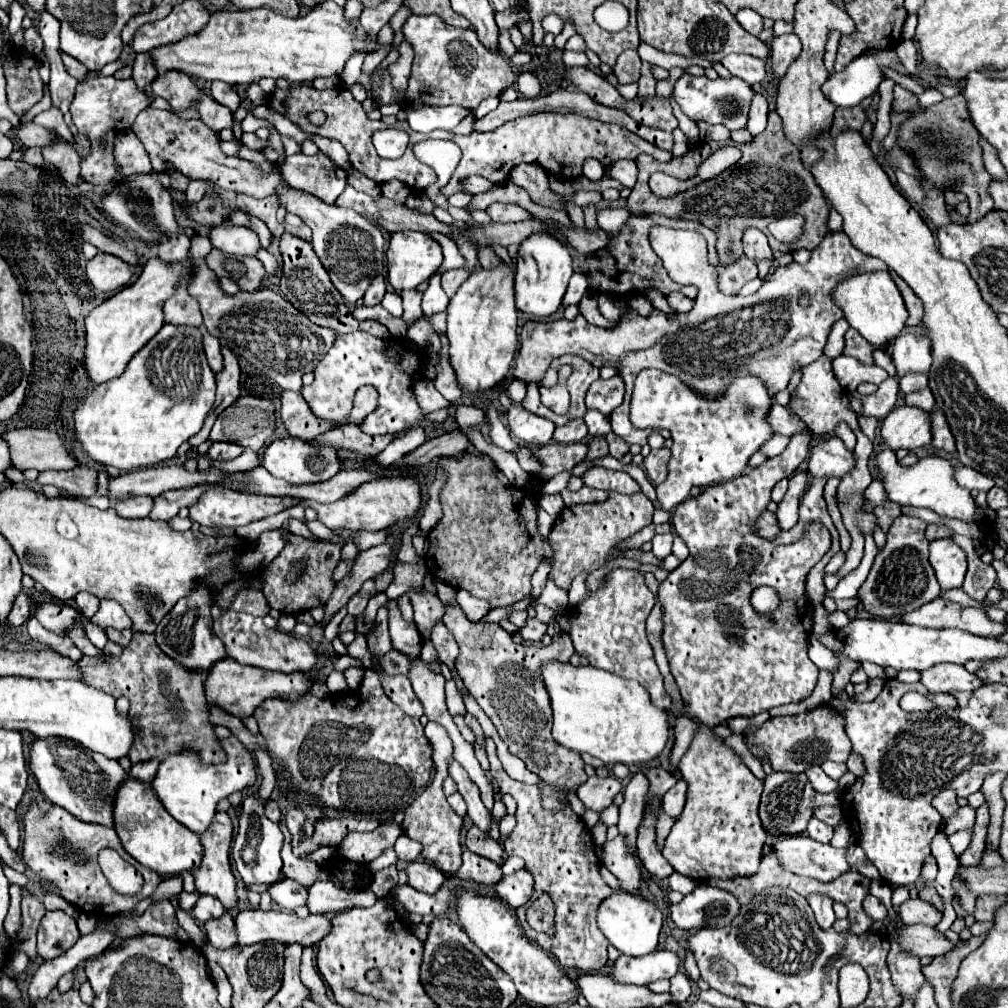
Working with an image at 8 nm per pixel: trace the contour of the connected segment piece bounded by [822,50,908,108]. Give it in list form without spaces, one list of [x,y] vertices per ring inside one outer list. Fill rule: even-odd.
[[[882,50],[880,54],[862,54],[850,62],[846,70],[834,72],[824,82],[822,92],[834,106],[856,106],[876,92],[878,84],[884,80],[884,68],[908,74],[894,50]]]

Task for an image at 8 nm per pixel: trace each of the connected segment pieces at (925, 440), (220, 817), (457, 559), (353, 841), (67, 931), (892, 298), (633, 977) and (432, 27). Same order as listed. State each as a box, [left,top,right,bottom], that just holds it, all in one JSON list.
[[880,406,932,450],[194,812,238,910],[426,442,588,608],[338,822,402,862],[38,910,80,960],[834,272,908,348],[608,950,678,986],[370,16,514,110]]

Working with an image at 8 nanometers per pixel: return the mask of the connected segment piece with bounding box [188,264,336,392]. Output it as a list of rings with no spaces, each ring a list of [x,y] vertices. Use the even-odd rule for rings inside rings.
[[[196,264],[196,274],[188,284],[188,292],[198,300],[204,316],[204,326],[212,336],[220,340],[220,346],[228,346],[236,356],[246,358],[254,368],[264,368],[264,374],[268,374],[284,390],[300,392],[302,374],[312,372],[336,340],[336,334],[332,330],[320,328],[310,322],[288,300],[284,300],[284,296],[270,288],[236,292],[236,296],[224,294],[218,284],[218,276],[206,264]],[[226,314],[234,314],[234,318],[222,320],[222,316]],[[284,314],[294,314],[298,318],[296,332],[292,332],[290,324],[282,320]],[[304,326],[308,328],[308,336],[300,332]]]

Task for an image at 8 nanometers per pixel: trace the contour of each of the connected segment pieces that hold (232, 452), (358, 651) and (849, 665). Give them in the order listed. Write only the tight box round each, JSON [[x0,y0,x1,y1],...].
[[208,442,244,460],[348,632,372,668],[832,654,858,694]]

